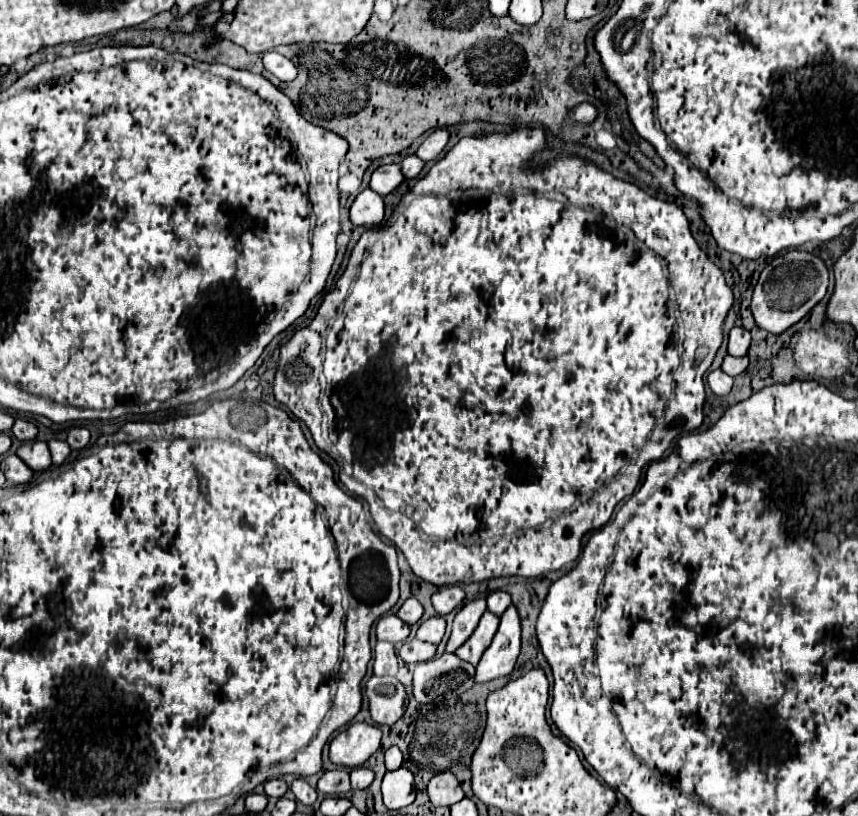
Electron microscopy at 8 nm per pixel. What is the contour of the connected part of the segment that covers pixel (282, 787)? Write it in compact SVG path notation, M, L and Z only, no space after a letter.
M273 778L273 780L265 782L265 794L267 796L281 798L281 796L285 796L285 792L287 792L287 784L283 780L279 780L279 778Z

